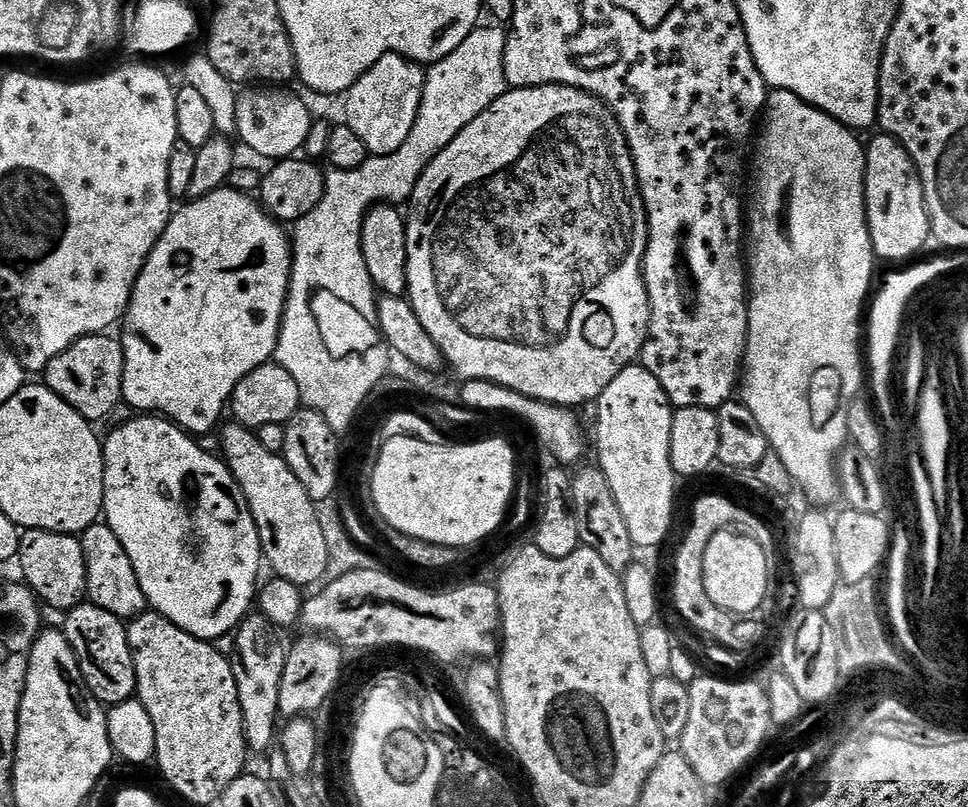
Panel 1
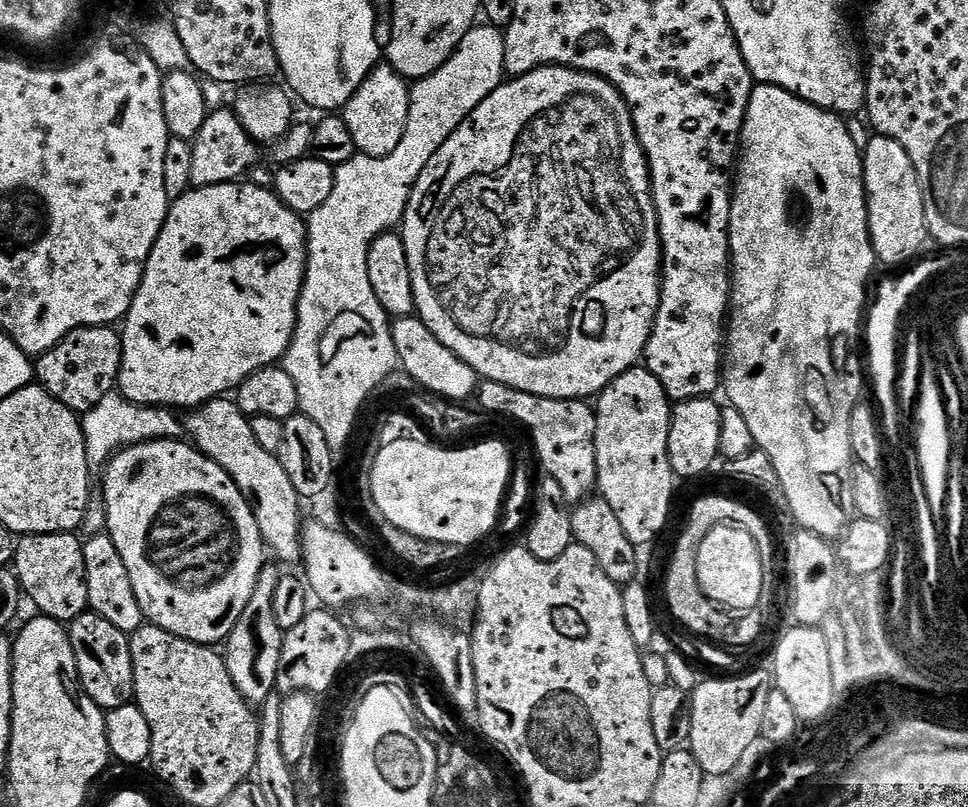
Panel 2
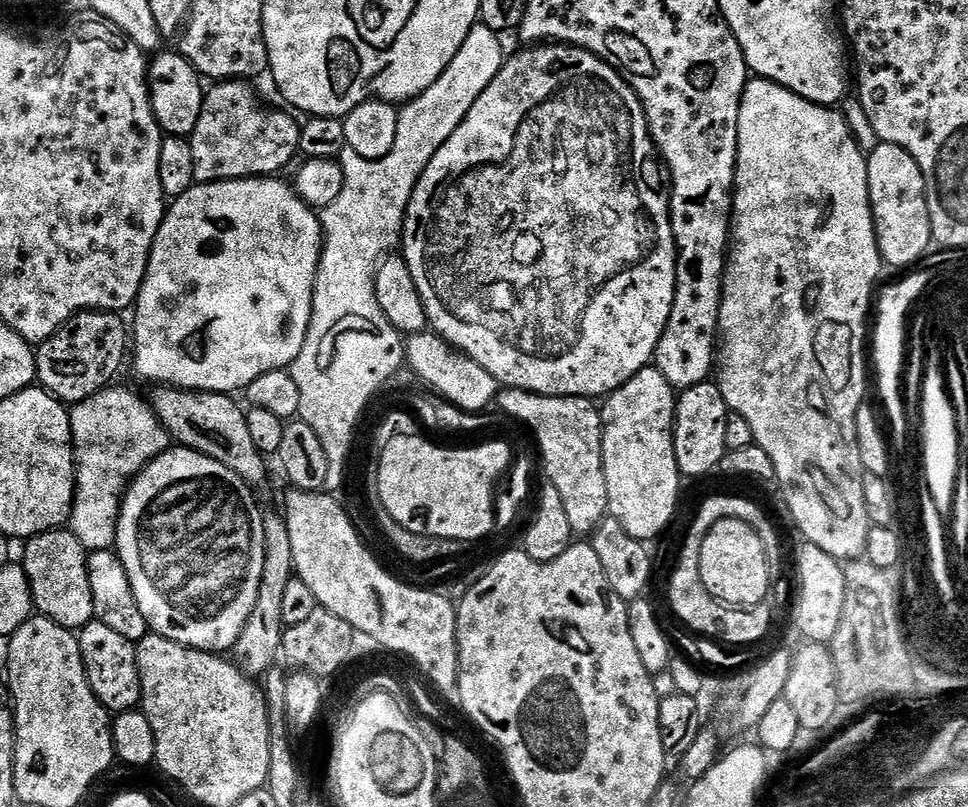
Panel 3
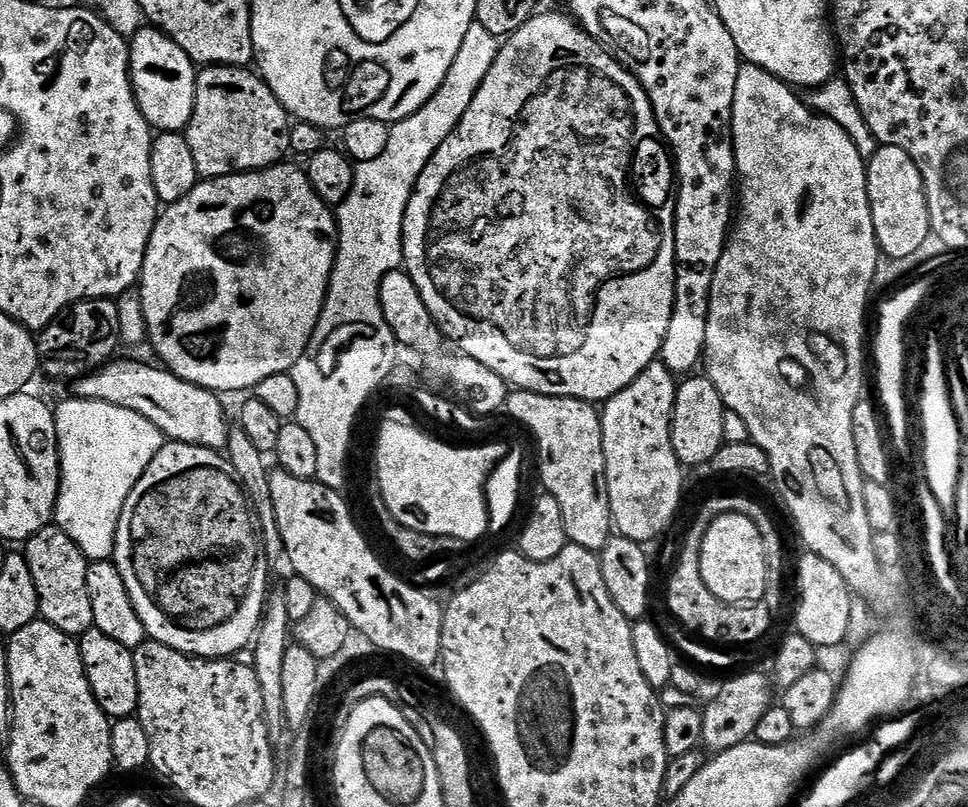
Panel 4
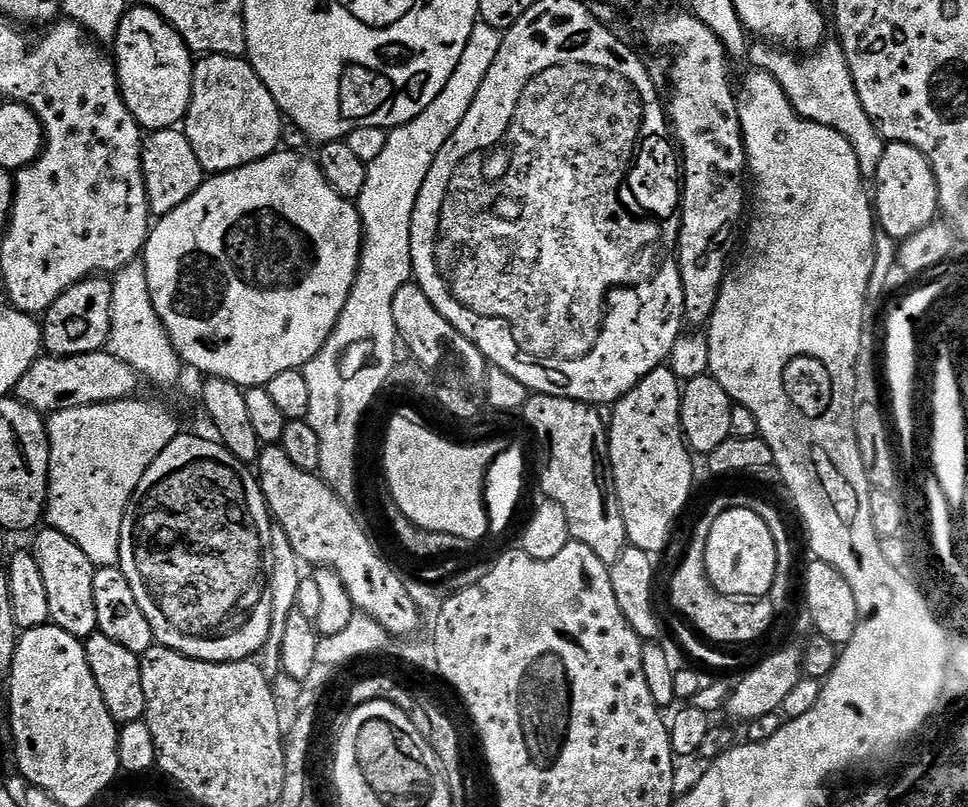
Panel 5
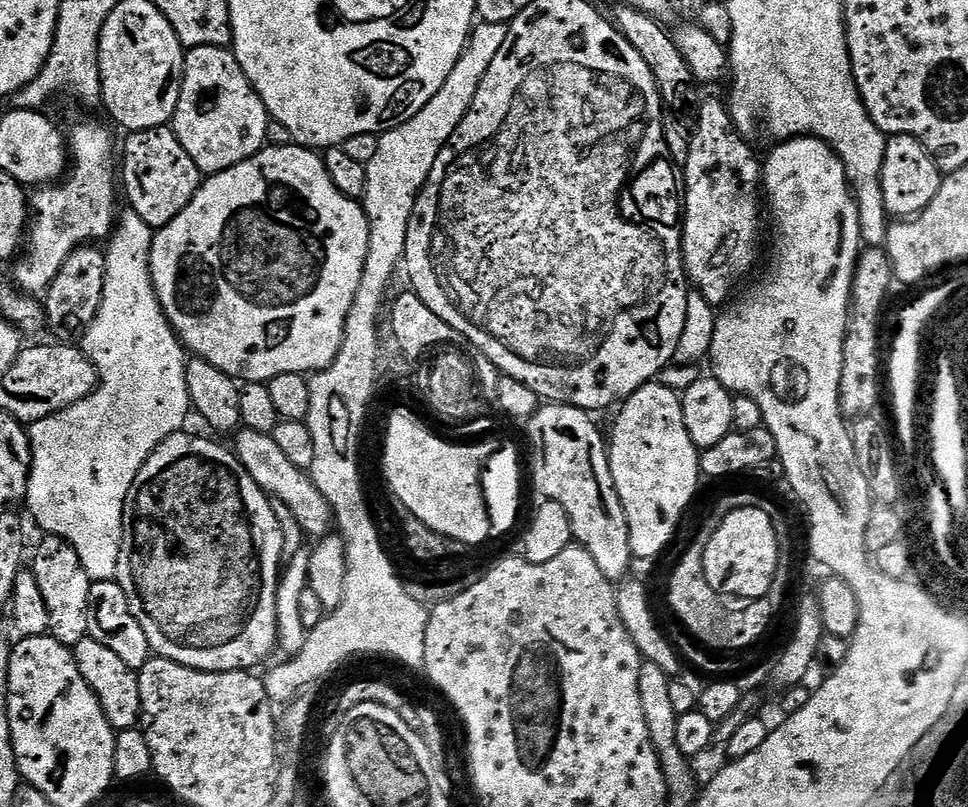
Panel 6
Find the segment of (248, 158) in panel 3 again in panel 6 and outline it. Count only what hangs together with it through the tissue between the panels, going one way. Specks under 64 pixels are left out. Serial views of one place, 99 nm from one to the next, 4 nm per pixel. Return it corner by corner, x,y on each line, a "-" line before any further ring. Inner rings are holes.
198,46
190,48
184,54
184,81
180,87
180,97
176,113
172,116
172,133
182,142
186,154
194,158
201,174
215,174
238,166
238,162
249,160
268,144
268,126
270,117
262,98
246,78
242,66
236,60
231,47

